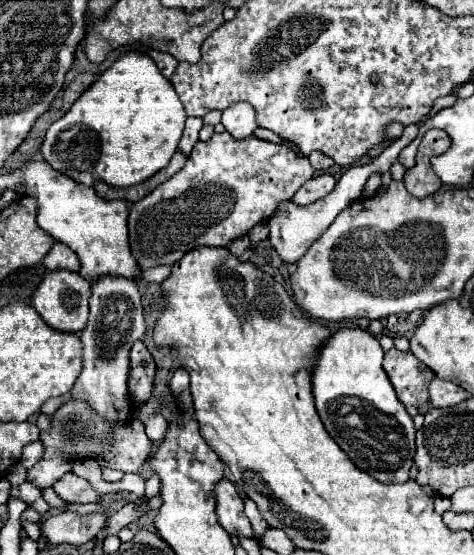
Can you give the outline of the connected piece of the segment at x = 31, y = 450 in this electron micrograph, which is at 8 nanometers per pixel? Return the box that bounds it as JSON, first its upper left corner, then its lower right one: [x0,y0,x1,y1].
[20,440,44,468]

